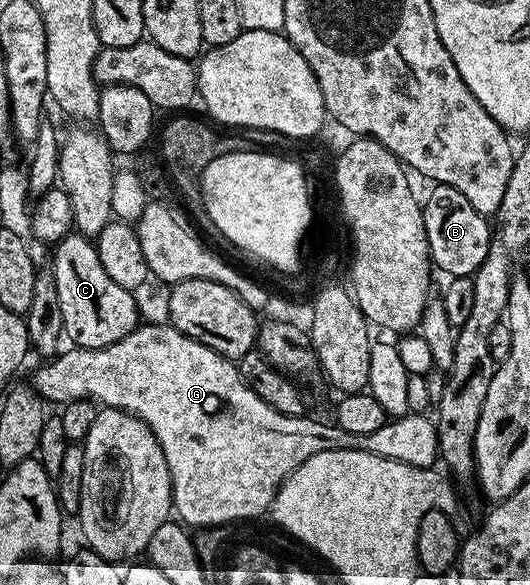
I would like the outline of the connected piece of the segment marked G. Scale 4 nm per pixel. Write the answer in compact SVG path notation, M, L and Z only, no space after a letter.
M162 322L162 324L139 323L138 327L132 330L132 334L120 338L120 342L112 342L103 348L70 346L67 349L67 352L65 349L65 351L53 357L49 362L43 363L46 364L43 368L35 370L34 381L32 381L34 391L51 405L58 404L57 406L62 406L71 400L92 400L102 408L119 408L120 411L128 412L131 416L138 416L144 421L152 430L152 434L156 434L156 442L160 442L160 450L164 450L164 458L168 462L173 511L183 525L191 526L190 524L194 524L193 527L195 529L209 528L211 526L230 526L233 520L250 520L253 516L264 515L265 512L267 515L271 511L274 496L278 492L278 487L282 481L295 472L308 458L314 454L322 453L324 450L364 450L368 454L376 454L380 458L404 462L408 466L416 466L417 468L434 468L440 456L438 450L438 430L435 421L431 417L429 420L429 415L426 414L407 414L387 419L386 424L380 426L380 430L376 430L372 434L364 434L363 436L360 434L348 434L348 430L344 430L333 422L327 422L326 424L312 419L312 416L309 415L280 414L279 411L272 410L272 406L268 406L268 402L264 402L264 398L260 398L260 394L256 394L252 390L252 386L248 386L244 382L244 378L238 373L238 366L235 361L216 354L216 350L208 350L208 346L196 342L196 338L188 338L184 334L180 334L180 330L173 328L169 322Z

